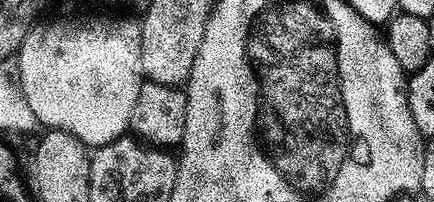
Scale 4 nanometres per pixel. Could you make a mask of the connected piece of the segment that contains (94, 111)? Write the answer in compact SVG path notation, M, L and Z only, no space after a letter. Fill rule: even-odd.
M48 22L45 26L33 26L18 51L18 73L26 104L30 104L30 112L34 112L37 123L48 130L66 132L88 148L105 146L125 137L142 81L137 34L135 25L115 26L112 22L105 26L100 22L93 26L75 26L72 22Z

